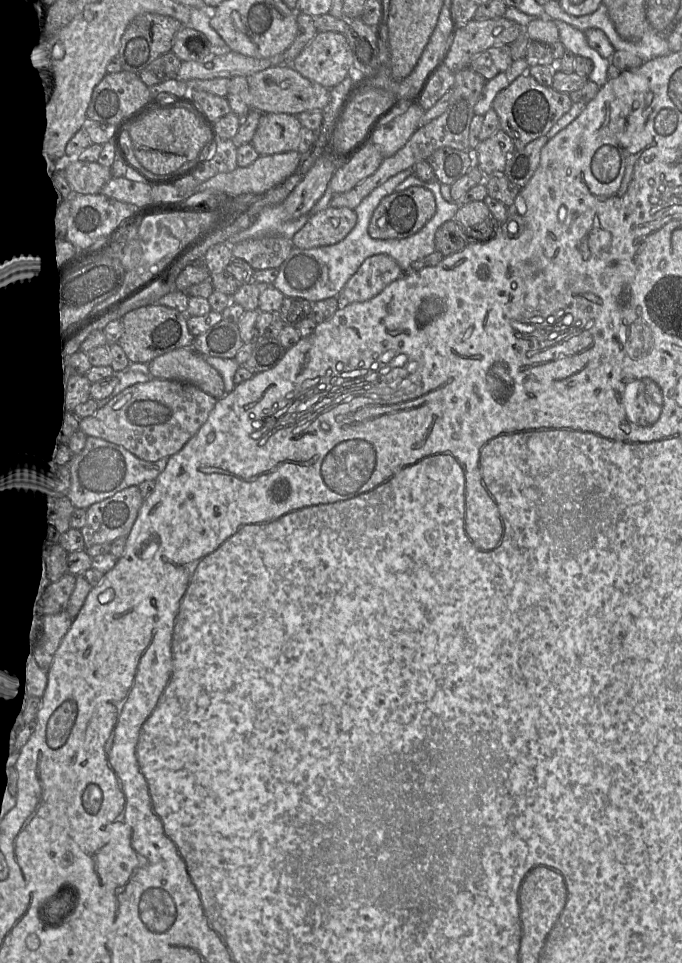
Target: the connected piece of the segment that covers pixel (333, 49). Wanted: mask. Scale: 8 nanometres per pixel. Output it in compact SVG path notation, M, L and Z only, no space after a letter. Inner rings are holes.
M318 32L290 66L303 77L331 89L349 75L353 56L344 34Z

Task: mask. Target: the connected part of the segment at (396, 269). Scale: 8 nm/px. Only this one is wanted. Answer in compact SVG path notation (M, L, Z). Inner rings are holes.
M386 254L368 257L337 295L341 305L365 302L403 275L397 262Z

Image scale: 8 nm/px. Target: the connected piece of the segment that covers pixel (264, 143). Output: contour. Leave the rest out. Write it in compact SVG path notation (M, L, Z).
M263 114L251 144L260 156L298 151L301 128L296 115Z

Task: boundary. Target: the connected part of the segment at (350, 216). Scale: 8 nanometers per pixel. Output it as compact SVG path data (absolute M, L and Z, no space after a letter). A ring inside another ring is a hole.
M329 206L309 218L293 236L293 246L310 249L336 244L350 233L356 222L357 216L354 210Z

